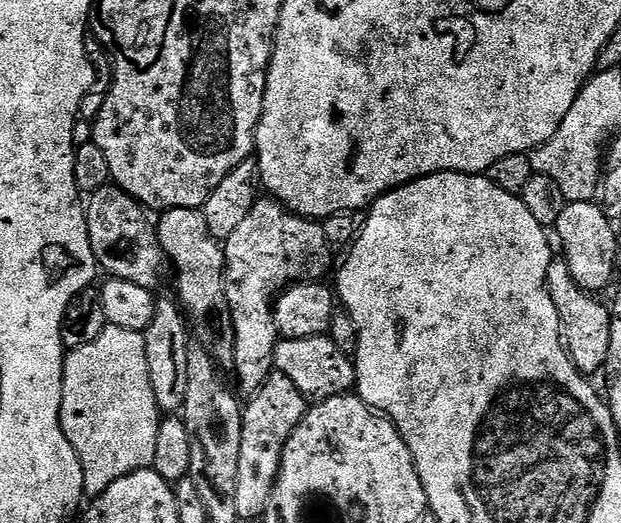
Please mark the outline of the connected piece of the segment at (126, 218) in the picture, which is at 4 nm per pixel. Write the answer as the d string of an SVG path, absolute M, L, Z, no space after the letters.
M108 183L90 194L85 208L89 243L93 247L96 266L102 272L104 269L108 278L125 279L129 283L137 283L137 287L158 290L163 268L168 268L169 262L159 242L156 222L147 218L148 210L114 183Z

